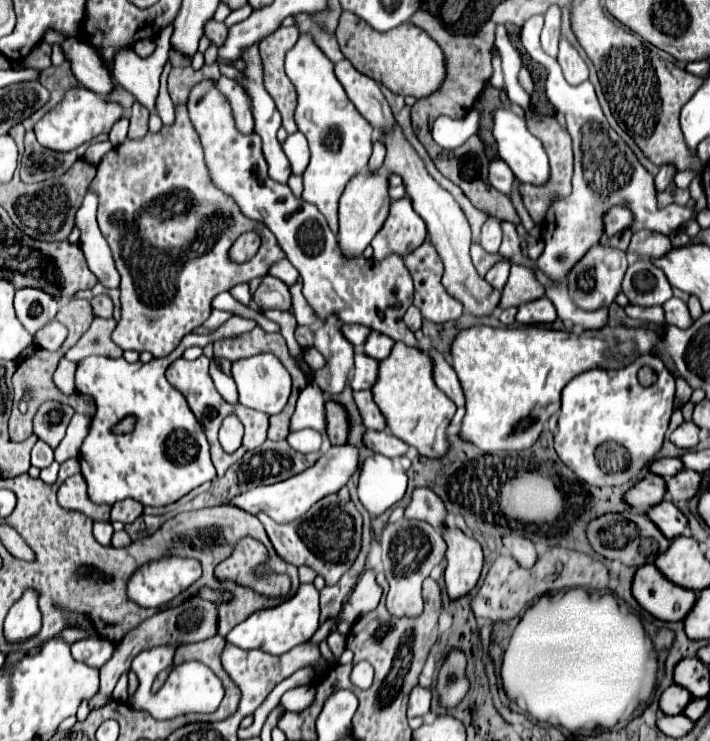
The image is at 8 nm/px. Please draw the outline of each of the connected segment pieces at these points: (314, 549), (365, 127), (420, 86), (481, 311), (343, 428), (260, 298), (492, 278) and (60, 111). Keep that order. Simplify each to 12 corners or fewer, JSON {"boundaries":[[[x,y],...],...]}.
{"boundaries":[[[330,494],[304,518],[258,514],[276,554],[334,586],[354,564],[362,516]],[[310,34],[286,54],[308,138],[302,200],[338,234],[348,168],[366,168],[372,126]],[[342,12],[358,72],[420,100],[446,80],[442,48],[410,22],[378,32]],[[398,126],[384,168],[404,178],[444,262],[444,288],[472,316],[500,302],[472,266],[472,232]],[[326,402],[328,438],[346,444],[350,418],[342,404]],[[264,276],[254,292],[262,310],[292,310],[290,288]],[[496,262],[488,272],[486,280],[502,290],[510,262]],[[76,86],[36,126],[44,148],[70,152],[124,108]]]}

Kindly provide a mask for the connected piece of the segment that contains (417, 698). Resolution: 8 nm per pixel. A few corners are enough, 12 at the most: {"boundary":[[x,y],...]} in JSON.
{"boundary":[[422,686],[410,692],[408,718],[430,712],[430,690]]}

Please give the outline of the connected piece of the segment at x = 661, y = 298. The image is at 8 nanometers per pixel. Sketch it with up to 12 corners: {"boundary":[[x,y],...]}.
{"boundary":[[650,260],[630,264],[622,292],[630,304],[672,298],[668,278]]}

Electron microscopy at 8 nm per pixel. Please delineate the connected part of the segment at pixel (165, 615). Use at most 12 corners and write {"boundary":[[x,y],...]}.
{"boundary":[[188,598],[116,644],[100,668],[90,710],[110,704],[138,652],[216,634],[214,604]]}

